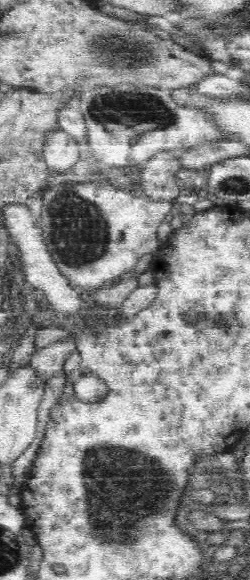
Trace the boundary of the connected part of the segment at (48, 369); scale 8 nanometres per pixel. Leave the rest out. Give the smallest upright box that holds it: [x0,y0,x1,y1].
[30,339,73,382]

